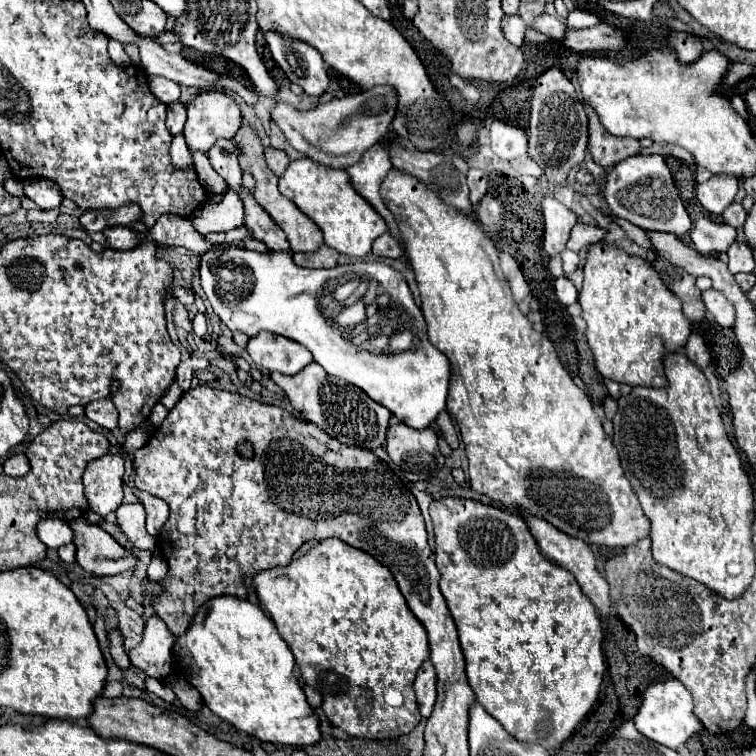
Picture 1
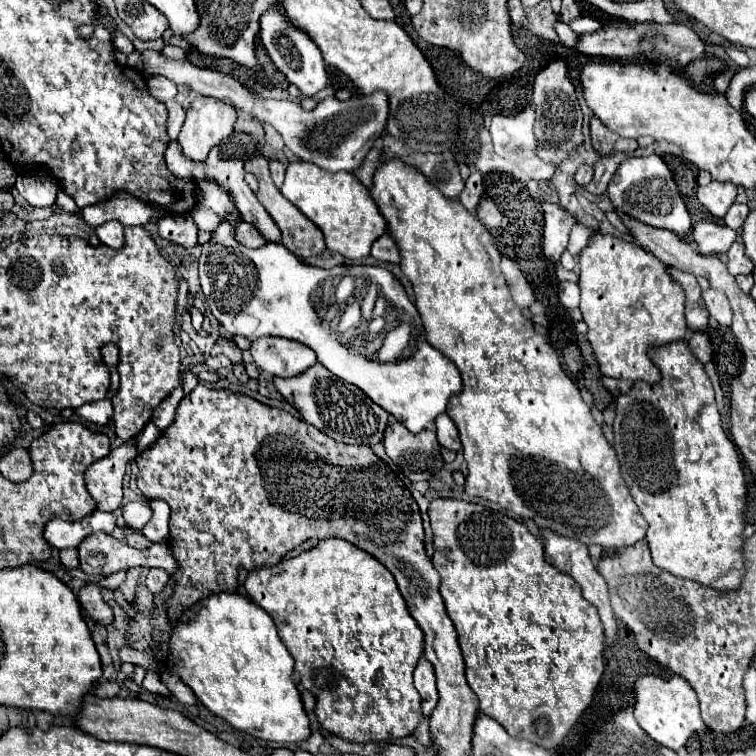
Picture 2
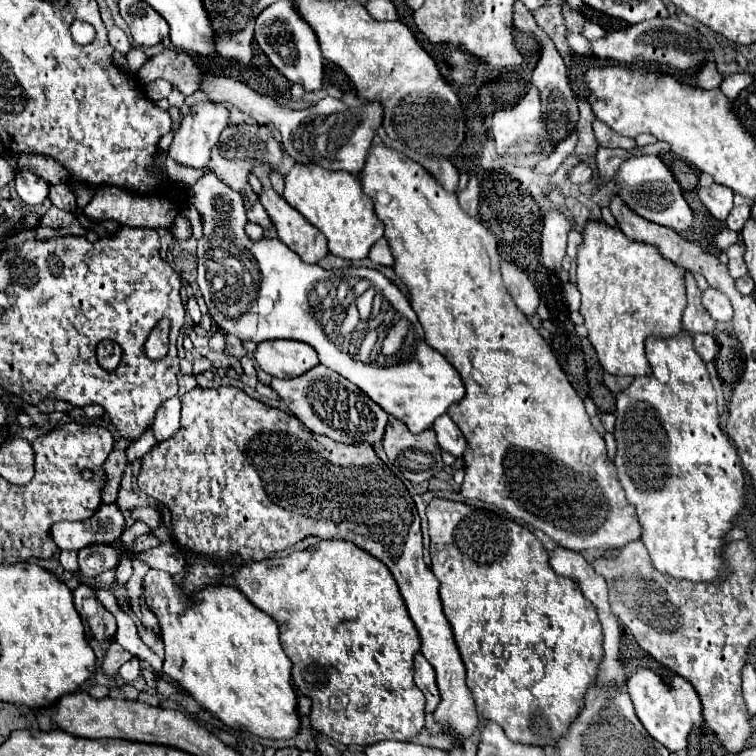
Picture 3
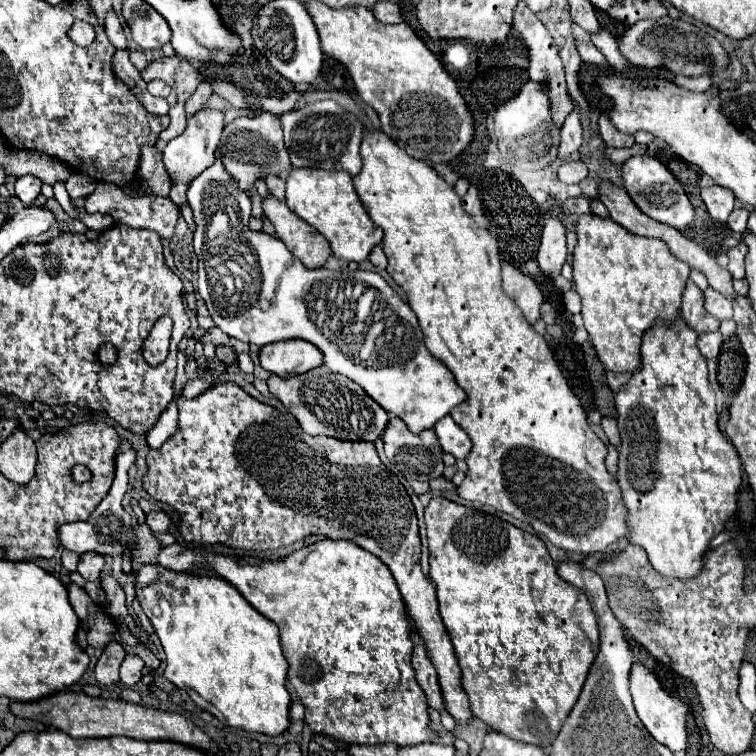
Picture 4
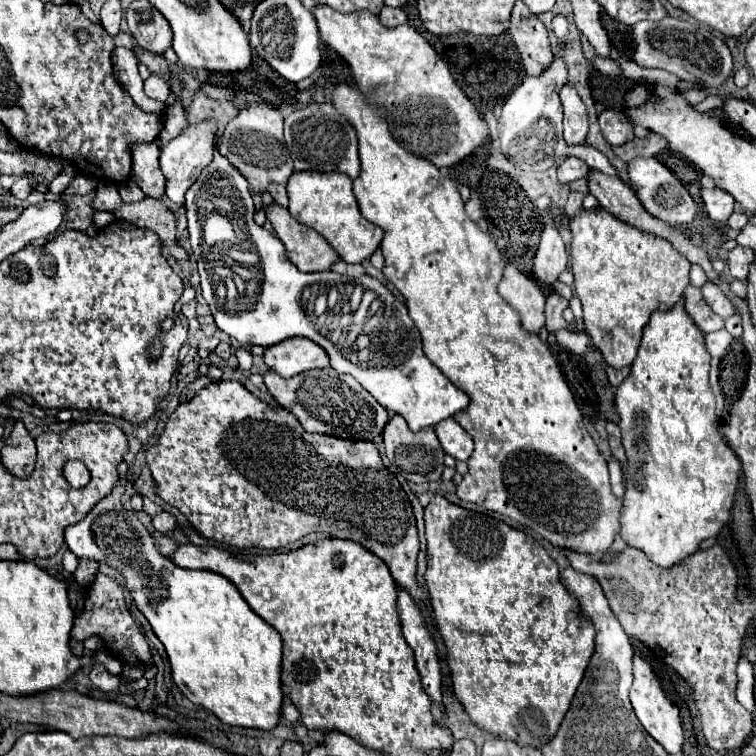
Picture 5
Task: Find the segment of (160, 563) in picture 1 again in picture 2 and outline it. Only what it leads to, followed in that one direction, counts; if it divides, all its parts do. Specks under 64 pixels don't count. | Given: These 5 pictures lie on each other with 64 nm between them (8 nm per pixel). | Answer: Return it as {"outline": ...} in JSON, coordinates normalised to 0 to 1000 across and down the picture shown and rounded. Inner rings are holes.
{"outline":[[[198,753],[193,762],[193,775],[196,775],[196,780],[204,786],[204,788],[209,788],[214,780],[217,780],[217,775],[222,772],[222,759],[217,757],[214,753]]]}

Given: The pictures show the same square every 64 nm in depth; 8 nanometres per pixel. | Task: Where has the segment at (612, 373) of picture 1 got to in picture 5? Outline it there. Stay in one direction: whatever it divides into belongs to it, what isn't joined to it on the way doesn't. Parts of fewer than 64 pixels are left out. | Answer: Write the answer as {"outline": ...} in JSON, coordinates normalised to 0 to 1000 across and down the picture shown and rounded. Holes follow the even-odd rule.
{"outline":[[[799,275],[767,278],[754,288],[759,381],[772,407],[772,434],[804,484],[833,484],[849,434],[868,407],[886,407],[913,376],[913,347],[884,317],[833,302]]]}

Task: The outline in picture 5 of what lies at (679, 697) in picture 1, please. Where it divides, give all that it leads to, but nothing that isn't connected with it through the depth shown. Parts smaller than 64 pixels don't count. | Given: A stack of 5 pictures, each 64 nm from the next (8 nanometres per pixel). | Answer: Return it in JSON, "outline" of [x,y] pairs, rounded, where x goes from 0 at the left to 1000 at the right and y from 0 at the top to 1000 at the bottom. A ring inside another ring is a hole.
{"outline":[[[839,865],[839,905],[833,910],[833,929],[836,929],[836,937],[844,947],[844,952],[849,955],[852,966],[870,981],[878,987],[878,992],[884,997],[894,997],[902,992],[902,981],[905,981],[905,968],[902,968],[902,955],[899,955],[899,939],[897,934],[881,923],[860,876],[847,868],[847,865]]]}

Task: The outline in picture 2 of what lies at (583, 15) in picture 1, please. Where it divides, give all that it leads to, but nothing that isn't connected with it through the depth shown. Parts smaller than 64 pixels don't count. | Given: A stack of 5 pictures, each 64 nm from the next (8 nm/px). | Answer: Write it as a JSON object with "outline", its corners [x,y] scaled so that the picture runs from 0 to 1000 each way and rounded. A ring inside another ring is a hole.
{"outline":[[[765,24],[754,32],[754,37],[762,42],[762,45],[775,45],[775,42],[786,42],[794,37],[794,32],[783,24]]]}

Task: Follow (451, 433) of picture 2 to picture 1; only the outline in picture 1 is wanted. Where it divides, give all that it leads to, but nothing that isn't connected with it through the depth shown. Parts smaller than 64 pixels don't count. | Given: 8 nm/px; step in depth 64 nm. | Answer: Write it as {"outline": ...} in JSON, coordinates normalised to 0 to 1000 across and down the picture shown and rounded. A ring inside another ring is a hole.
{"outline":[[[582,545],[582,548],[579,548],[579,553],[577,553],[577,561],[579,561],[579,566],[582,566],[585,579],[595,587],[595,593],[606,593],[608,582],[606,582],[603,566],[601,566],[601,561],[598,561],[598,556],[595,556],[593,545]]]}

